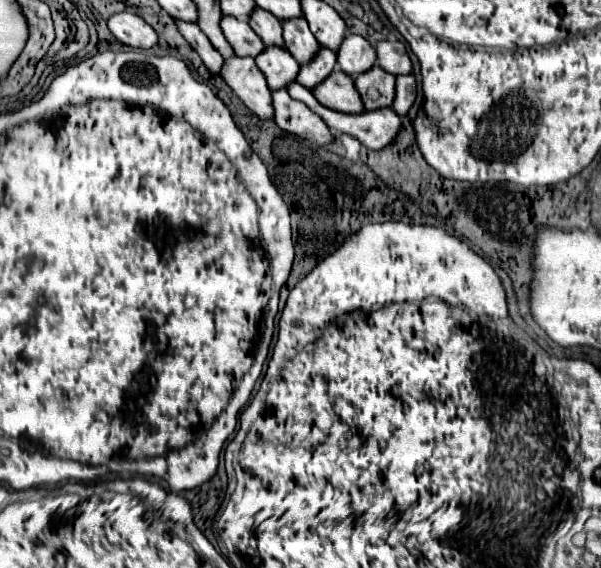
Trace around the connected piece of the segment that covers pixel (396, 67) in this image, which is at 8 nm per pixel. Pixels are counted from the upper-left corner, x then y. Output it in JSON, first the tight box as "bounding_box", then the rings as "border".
{"bounding_box":[377,42,411,74],"border":[[[377,42],[377,64],[387,70],[389,74],[409,74],[411,72],[411,60],[407,56],[407,50],[401,42]]]}

